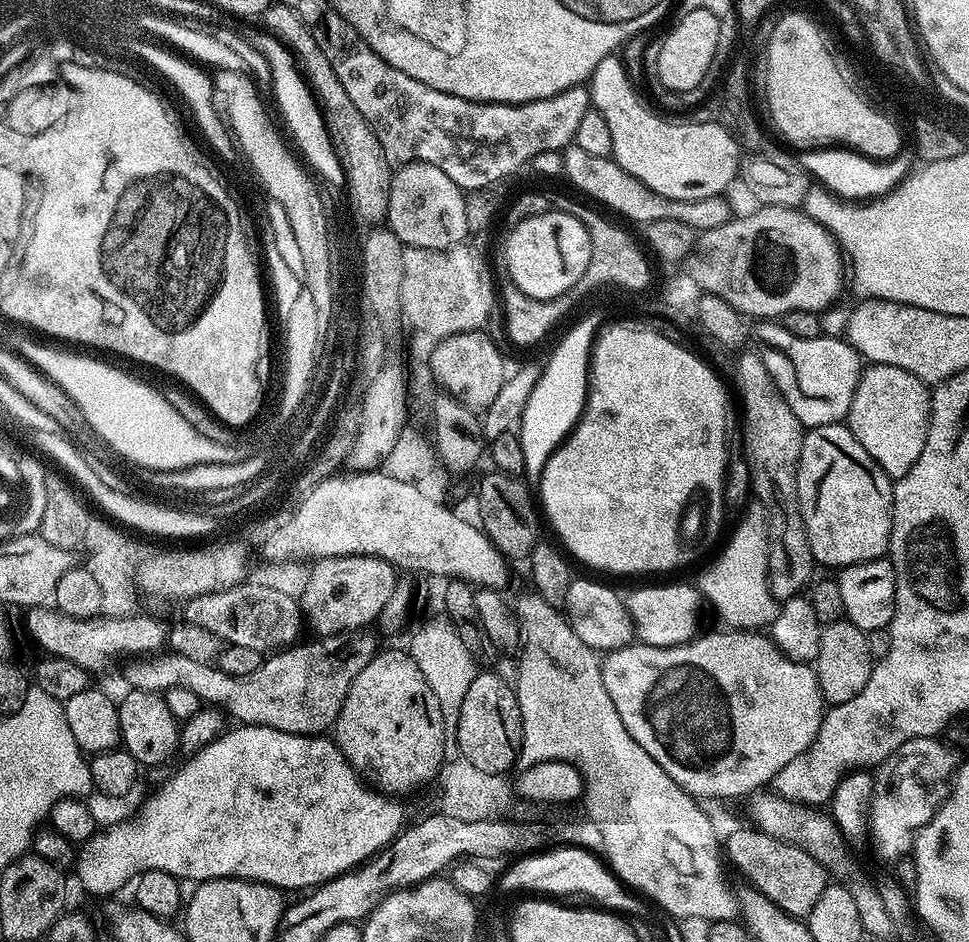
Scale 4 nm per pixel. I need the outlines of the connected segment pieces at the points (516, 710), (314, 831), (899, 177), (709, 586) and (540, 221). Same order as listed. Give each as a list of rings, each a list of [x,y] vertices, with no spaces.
[[[477,671],[462,701],[462,714],[458,714],[456,748],[459,755],[488,774],[504,774],[511,764],[517,763],[521,742],[522,714],[515,687],[496,672]]]
[[[246,724],[243,726],[232,726],[227,729],[214,743],[210,743],[201,751],[197,753],[178,774],[178,776],[172,779],[162,790],[160,796],[151,800],[146,812],[142,813],[137,820],[124,820],[121,824],[112,824],[108,829],[97,831],[96,835],[91,836],[89,840],[85,840],[82,847],[79,849],[78,855],[75,862],[76,876],[80,879],[80,884],[89,892],[92,896],[100,896],[99,898],[108,898],[123,886],[124,883],[135,881],[136,877],[140,875],[141,872],[149,872],[151,868],[157,868],[162,870],[166,874],[175,876],[181,881],[187,882],[187,880],[192,880],[191,882],[203,882],[205,880],[226,880],[229,878],[235,878],[237,880],[253,880],[256,884],[269,884],[271,888],[278,888],[281,890],[287,890],[287,888],[304,888],[300,890],[311,890],[321,884],[325,884],[327,880],[333,880],[336,876],[342,875],[343,872],[351,872],[352,869],[360,867],[361,864],[366,860],[372,859],[376,853],[380,852],[383,848],[387,848],[393,840],[396,839],[396,835],[401,832],[405,827],[406,819],[404,820],[404,808],[399,804],[399,799],[393,798],[391,795],[385,794],[383,791],[377,790],[375,787],[369,786],[362,779],[359,772],[353,768],[351,762],[347,760],[346,757],[340,752],[340,747],[336,745],[335,739],[325,738],[323,735],[317,734],[315,736],[299,736],[298,734],[290,734],[289,732],[283,732],[282,730],[274,730],[273,728],[267,728],[266,726],[254,726],[253,724]]]
[[[839,139],[802,144],[795,152],[800,159],[799,167],[815,181],[816,189],[825,191],[829,199],[836,200],[837,204],[850,209],[877,207],[908,184],[910,140],[898,144],[896,153],[889,156],[876,156],[876,152],[864,152],[864,148],[856,148],[856,144],[848,144],[847,140]]]
[[[752,502],[748,513],[740,520],[740,525],[732,532],[728,545],[720,552],[720,557],[705,570],[698,581],[701,597],[712,603],[712,608],[725,620],[732,630],[760,630],[771,625],[778,611],[778,601],[768,585],[768,525],[764,515],[764,507],[759,502]]]
[[[549,210],[537,217],[526,218],[525,221],[511,225],[508,237],[504,240],[504,264],[508,267],[506,276],[513,280],[526,295],[532,298],[550,300],[562,295],[584,274],[591,262],[591,238],[586,226],[576,216],[569,213]]]

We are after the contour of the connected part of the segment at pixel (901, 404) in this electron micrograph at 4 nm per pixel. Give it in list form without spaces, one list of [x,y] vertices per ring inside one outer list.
[[[874,364],[861,371],[846,423],[854,438],[862,442],[862,450],[878,462],[880,469],[889,478],[899,478],[918,462],[918,454],[926,446],[929,411],[929,385],[898,366]]]

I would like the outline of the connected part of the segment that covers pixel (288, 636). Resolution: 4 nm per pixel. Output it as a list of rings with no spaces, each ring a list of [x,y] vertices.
[[[246,580],[243,584],[237,584],[224,591],[207,592],[204,595],[189,597],[185,604],[183,619],[187,623],[208,630],[227,645],[249,647],[258,650],[261,654],[291,647],[301,637],[299,634],[302,622],[304,624],[303,607],[297,597],[295,600],[292,595],[280,588],[251,582],[251,580]]]

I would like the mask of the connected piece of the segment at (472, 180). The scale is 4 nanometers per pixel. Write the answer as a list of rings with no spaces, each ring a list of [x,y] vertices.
[[[336,12],[336,18],[330,18],[330,42],[328,46],[350,46],[350,54],[344,56],[344,62],[350,62],[350,80],[356,80],[356,100],[354,106],[358,106],[358,111],[362,114],[362,118],[366,118],[366,122],[370,122],[370,126],[374,130],[374,134],[378,134],[378,142],[382,142],[382,154],[386,154],[386,162],[390,166],[399,166],[402,164],[429,164],[430,166],[438,166],[438,170],[442,170],[442,174],[446,174],[446,178],[450,178],[450,182],[454,182],[462,190],[471,190],[481,188],[482,186],[490,186],[499,180],[508,180],[519,170],[520,167],[527,165],[535,156],[543,152],[560,152],[573,143],[576,138],[576,131],[582,122],[582,117],[590,111],[590,92],[587,87],[577,86],[562,90],[552,97],[542,98],[536,101],[526,101],[524,104],[508,104],[508,103],[480,103],[478,101],[470,101],[466,98],[455,97],[454,94],[442,93],[441,90],[431,89],[426,82],[418,82],[414,78],[410,78],[410,74],[406,74],[402,70],[398,70],[394,66],[390,66],[390,62],[386,62],[379,54],[377,54],[368,43],[358,34],[358,30],[354,30],[354,26],[350,26],[350,22],[346,22],[346,18],[342,18],[342,14]]]

